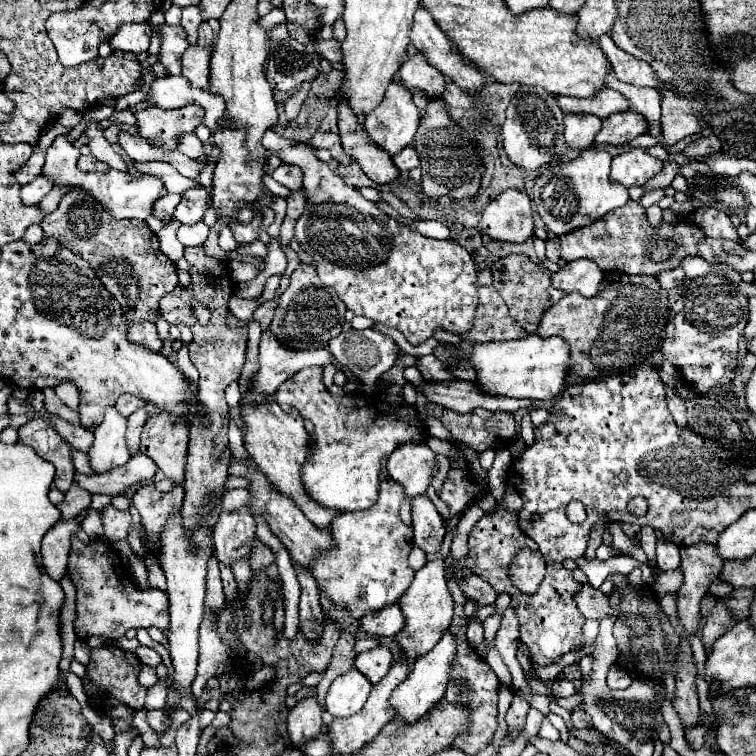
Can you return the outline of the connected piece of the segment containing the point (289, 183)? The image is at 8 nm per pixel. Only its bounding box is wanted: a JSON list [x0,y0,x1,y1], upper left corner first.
[273,165,303,191]

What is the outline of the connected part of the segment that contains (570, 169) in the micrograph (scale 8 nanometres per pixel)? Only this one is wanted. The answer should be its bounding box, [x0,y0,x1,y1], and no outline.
[533,147,629,235]

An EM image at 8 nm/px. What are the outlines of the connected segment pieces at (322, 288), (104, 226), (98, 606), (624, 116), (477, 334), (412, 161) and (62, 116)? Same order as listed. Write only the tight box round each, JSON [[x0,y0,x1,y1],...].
[[269,263,347,351],[41,189,177,321],[69,539,169,639],[595,111,647,145],[457,267,527,361],[393,145,419,171],[57,109,83,127]]

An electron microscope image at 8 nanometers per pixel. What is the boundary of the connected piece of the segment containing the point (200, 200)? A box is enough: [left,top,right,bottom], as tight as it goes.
[173,185,209,225]

